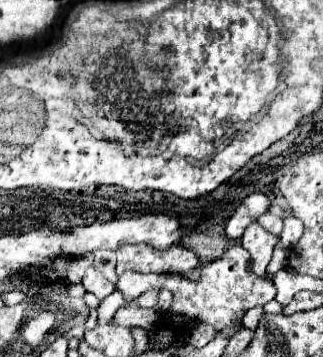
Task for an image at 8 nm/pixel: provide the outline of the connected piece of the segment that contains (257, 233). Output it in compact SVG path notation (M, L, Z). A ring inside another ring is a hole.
M254 222L244 232L244 236L240 238L240 246L250 252L254 274L258 274L258 276L266 274L266 266L272 258L272 250L276 244L278 244L278 236L266 234L266 230L262 230L262 226L258 226L258 222Z

